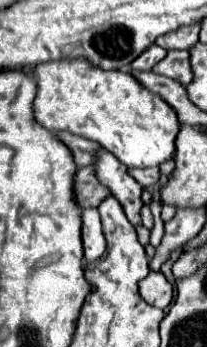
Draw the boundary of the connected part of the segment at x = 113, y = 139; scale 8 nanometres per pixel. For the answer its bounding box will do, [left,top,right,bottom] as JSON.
[34,57,180,167]

